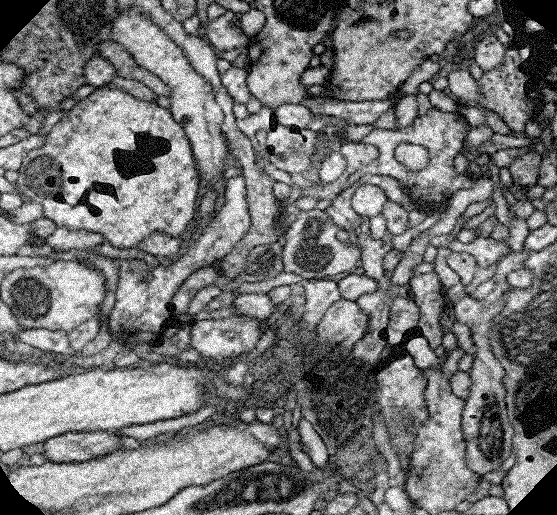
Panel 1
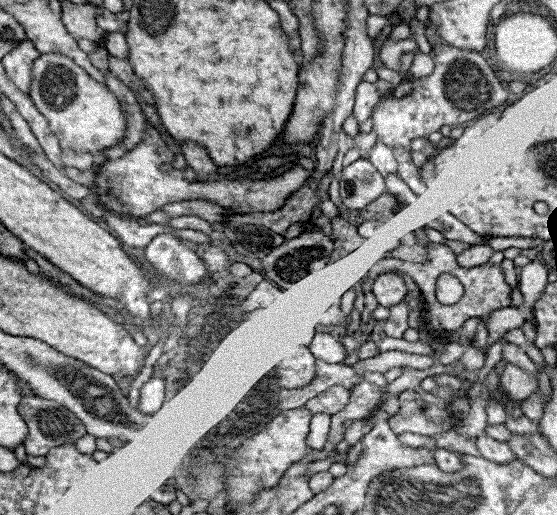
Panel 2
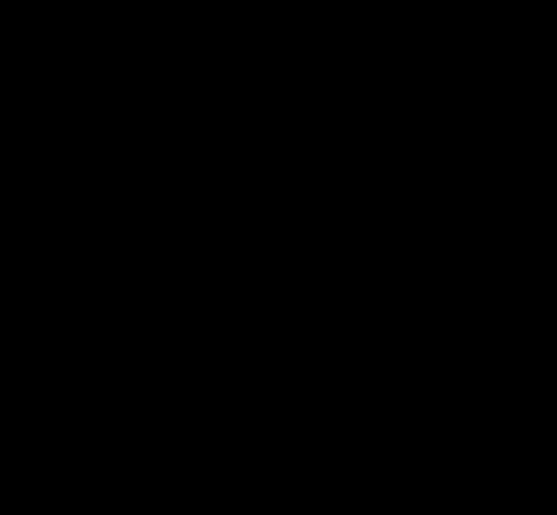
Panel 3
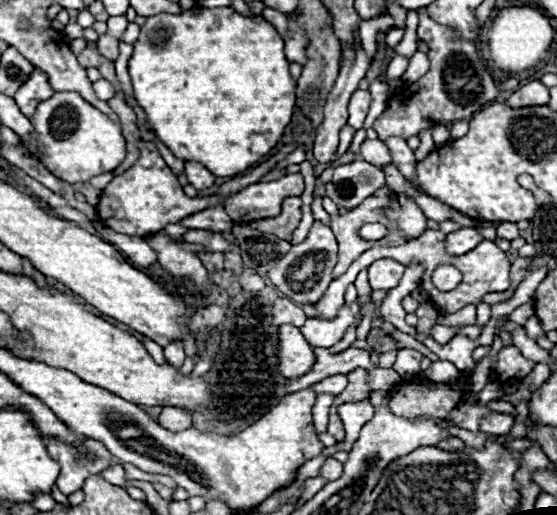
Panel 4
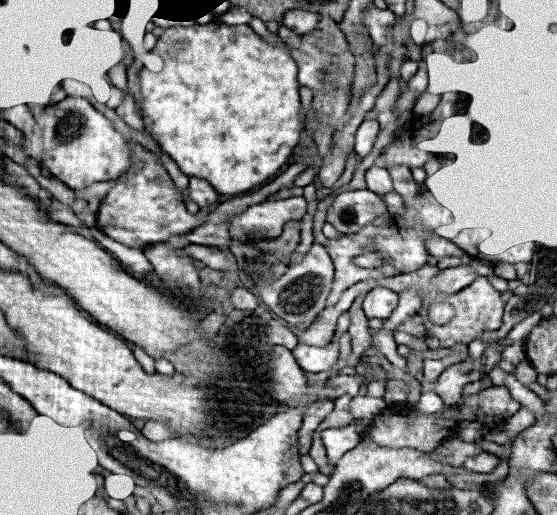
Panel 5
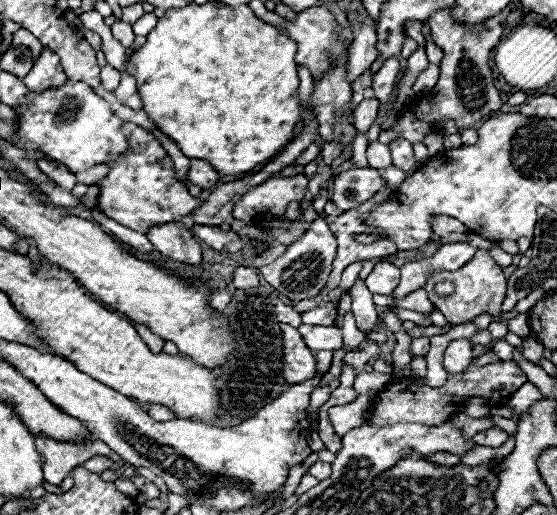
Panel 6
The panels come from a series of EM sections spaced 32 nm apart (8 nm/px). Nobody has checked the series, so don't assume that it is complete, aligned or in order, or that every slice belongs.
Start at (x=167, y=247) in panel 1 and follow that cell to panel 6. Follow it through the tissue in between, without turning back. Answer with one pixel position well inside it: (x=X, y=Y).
(x=201, y=173)

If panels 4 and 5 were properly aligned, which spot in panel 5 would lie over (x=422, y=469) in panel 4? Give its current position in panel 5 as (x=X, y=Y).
(x=401, y=501)

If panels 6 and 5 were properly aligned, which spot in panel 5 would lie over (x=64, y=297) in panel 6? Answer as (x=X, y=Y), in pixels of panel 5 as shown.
(x=60, y=314)

